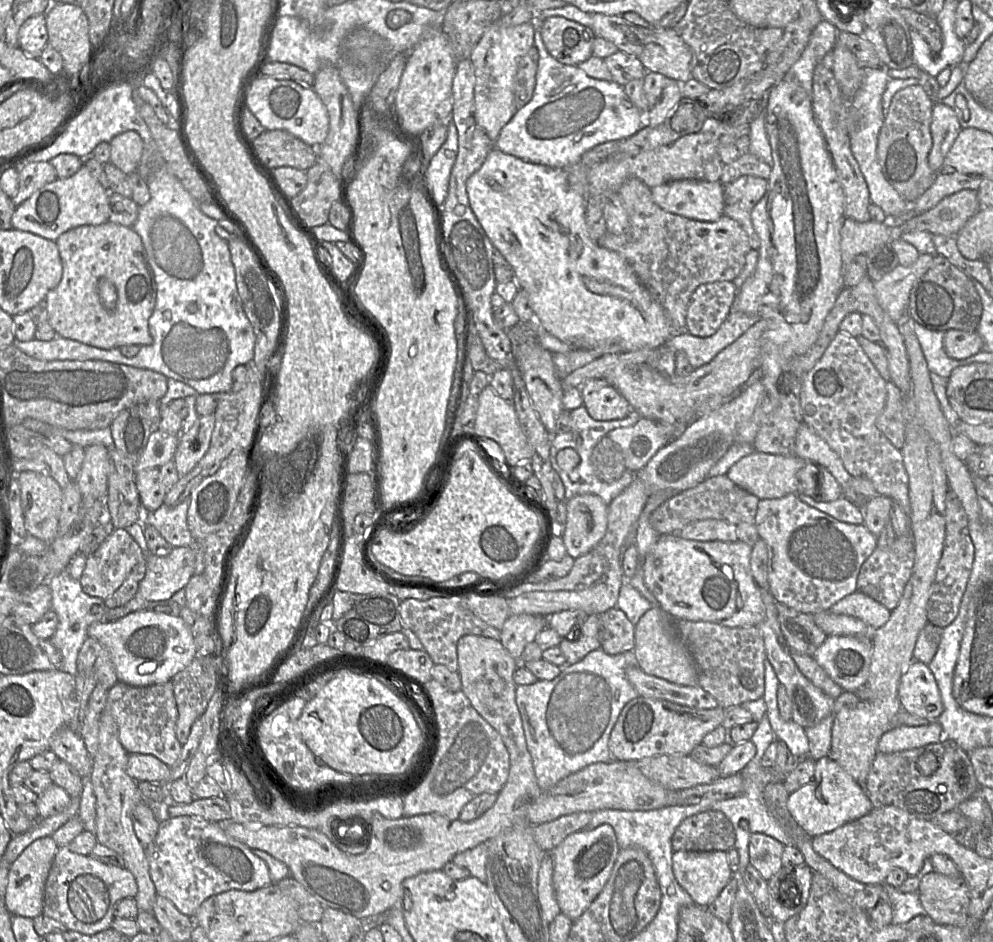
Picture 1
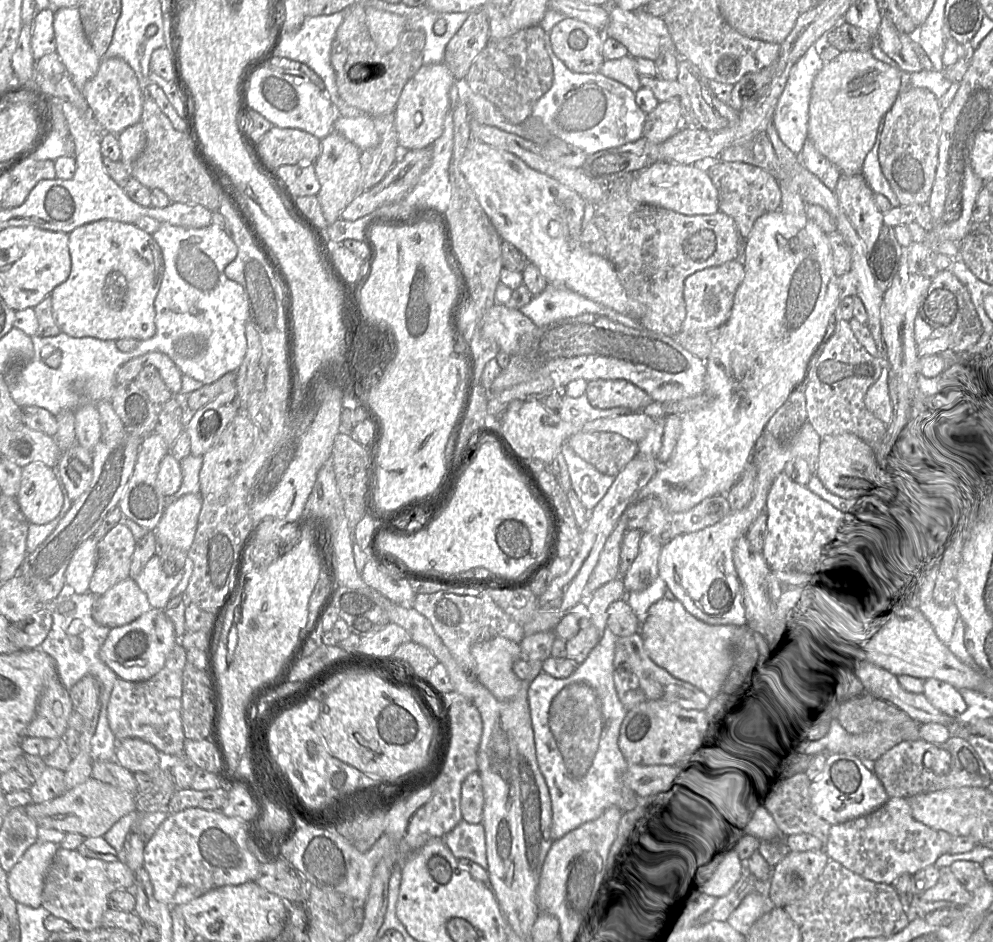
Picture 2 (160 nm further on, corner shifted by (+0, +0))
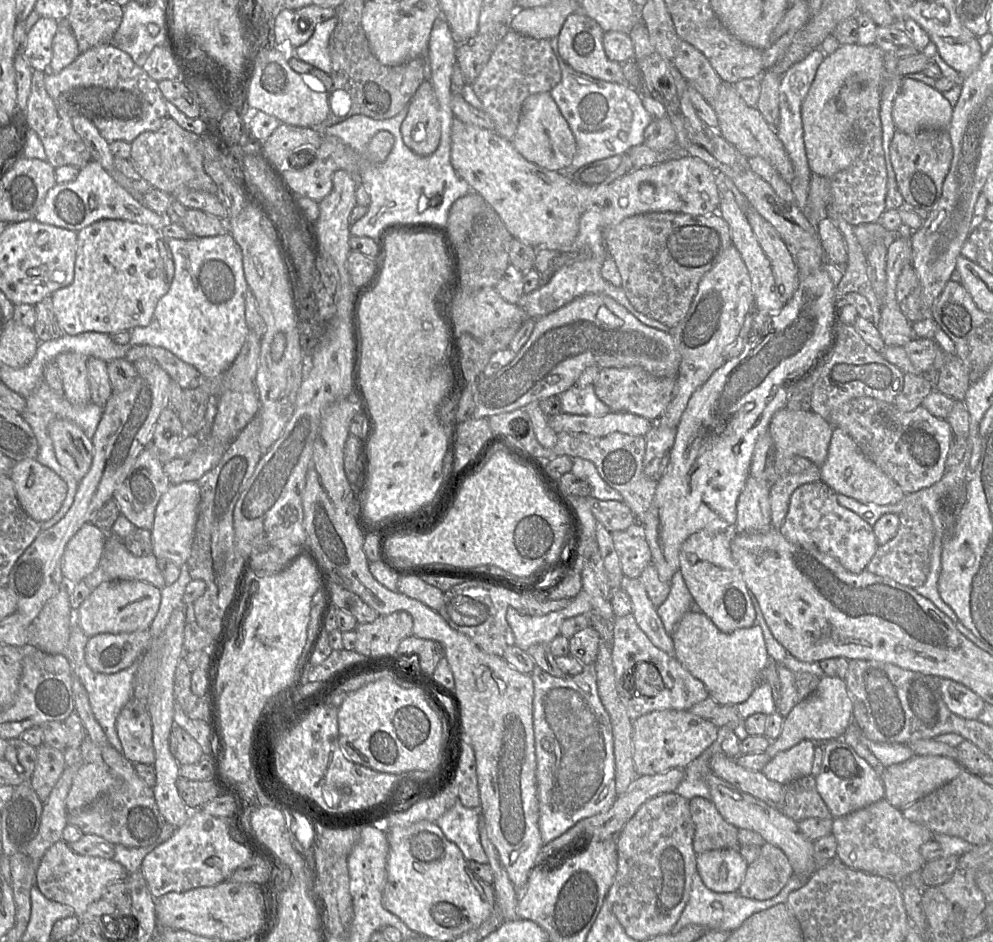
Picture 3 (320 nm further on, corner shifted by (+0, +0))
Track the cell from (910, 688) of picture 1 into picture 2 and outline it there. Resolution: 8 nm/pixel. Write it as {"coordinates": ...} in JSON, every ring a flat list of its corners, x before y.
{"coordinates":[[924,679,923,694,934,707,953,718,966,710,967,705,959,691,947,682]]}

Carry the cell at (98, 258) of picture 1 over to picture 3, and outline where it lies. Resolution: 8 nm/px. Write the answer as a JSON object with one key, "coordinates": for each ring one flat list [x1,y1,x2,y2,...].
{"coordinates":[[102,219,78,231,73,282,51,294,54,314,63,333,68,335,77,335,83,332,111,334,122,330,130,331,137,326,148,326,151,322,157,302,168,292,174,277,175,266,167,240,168,239,165,239,161,233,152,226,120,219]]}

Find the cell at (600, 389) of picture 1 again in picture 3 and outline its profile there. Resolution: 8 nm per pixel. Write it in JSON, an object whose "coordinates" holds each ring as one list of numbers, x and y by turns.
{"coordinates":[[641,367,603,368,594,382,597,397,612,412,629,412,657,421,669,405,676,385,676,377,657,377]]}

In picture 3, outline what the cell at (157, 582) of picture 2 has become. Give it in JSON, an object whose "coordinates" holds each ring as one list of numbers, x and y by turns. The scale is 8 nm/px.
{"coordinates":[[108,534,97,568,84,581,93,590,103,582,114,580,143,581,160,590,167,586,153,553,144,557,134,556,123,539,116,535,109,537]]}

